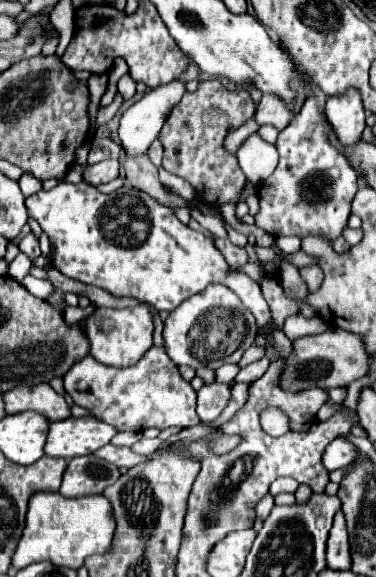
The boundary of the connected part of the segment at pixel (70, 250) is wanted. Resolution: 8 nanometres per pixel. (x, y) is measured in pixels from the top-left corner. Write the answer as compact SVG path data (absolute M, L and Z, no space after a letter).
M59 182L53 190L39 190L25 198L29 216L49 234L55 246L53 264L69 278L99 286L115 296L135 296L153 304L159 312L173 312L189 296L203 292L209 284L221 282L239 296L257 320L257 334L279 352L279 358L293 356L293 342L273 326L271 308L261 288L245 272L233 270L213 238L185 226L171 208L159 204L145 192L123 186L111 194L101 194L87 182Z

